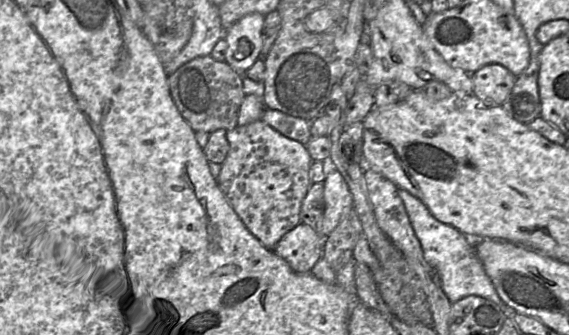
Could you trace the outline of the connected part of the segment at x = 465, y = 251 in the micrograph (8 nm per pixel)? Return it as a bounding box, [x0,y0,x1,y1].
[398,188,513,314]

